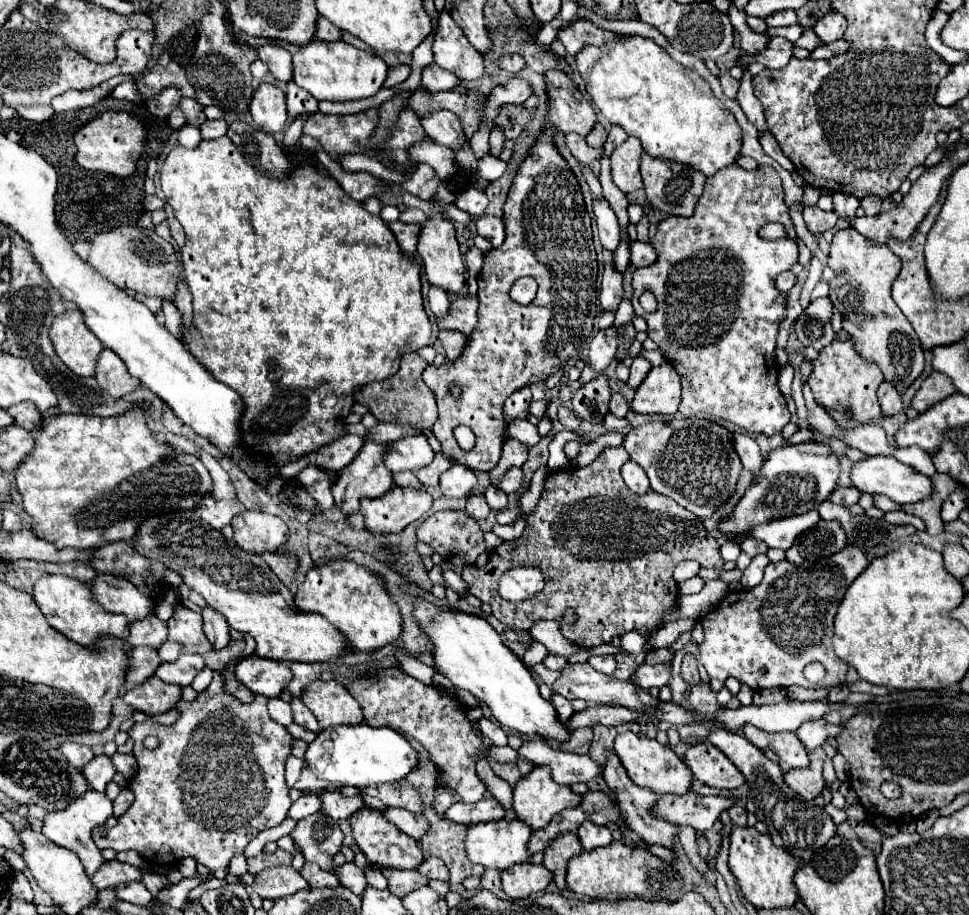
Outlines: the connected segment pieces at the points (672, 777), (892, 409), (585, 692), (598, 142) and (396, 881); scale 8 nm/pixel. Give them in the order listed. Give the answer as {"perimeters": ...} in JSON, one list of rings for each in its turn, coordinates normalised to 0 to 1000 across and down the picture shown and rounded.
{"perimeters":[[[[654,800],[638,802],[636,811],[634,811],[634,822],[640,826],[652,855],[658,859],[671,861],[677,868],[700,868],[702,870],[702,868],[710,866],[714,859],[716,846],[712,844],[712,839],[698,826],[698,822],[691,815],[685,815],[675,807],[658,804]]],[[[908,420],[906,424],[906,437],[908,437],[908,444],[910,444],[910,450],[914,455],[923,455],[931,448],[931,431],[927,431],[921,420]]],[[[584,726],[570,752],[574,758],[584,761],[586,765],[601,763],[605,767],[617,767],[617,769],[642,769],[646,774],[654,774],[660,778],[669,778],[679,767],[677,763],[673,763],[670,754],[663,753],[648,743],[636,743],[634,739],[619,737],[609,726]]],[[[617,133],[613,140],[611,140],[611,144],[605,149],[605,153],[607,153],[607,157],[609,160],[621,160],[623,155],[625,155],[625,149],[627,149],[627,144],[625,144],[625,140]]],[[[394,949],[394,955],[400,960],[400,973],[411,979],[417,981],[421,975],[431,973],[436,968],[442,966],[442,960],[436,957],[431,951],[405,951],[405,949]]]]}

